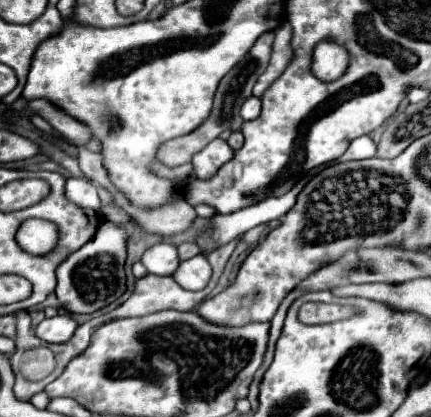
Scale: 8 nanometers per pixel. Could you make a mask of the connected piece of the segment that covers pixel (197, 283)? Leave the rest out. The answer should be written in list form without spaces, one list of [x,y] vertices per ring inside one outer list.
[[[198,255],[180,263],[180,267],[174,273],[174,279],[188,291],[200,291],[202,287],[206,287],[210,275],[212,275],[210,263],[206,261],[204,255]]]

